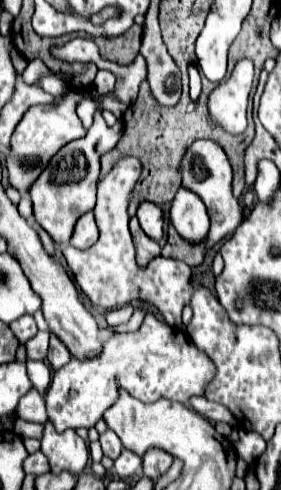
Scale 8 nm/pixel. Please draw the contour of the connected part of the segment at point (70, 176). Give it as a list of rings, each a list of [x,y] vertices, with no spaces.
[[[101,112],[95,114],[93,126],[87,130],[87,134],[79,140],[69,142],[63,146],[49,162],[49,166],[43,170],[39,180],[31,186],[31,200],[33,200],[33,212],[37,224],[53,238],[55,244],[67,244],[71,240],[75,222],[95,206],[95,194],[97,194],[97,178],[101,169],[101,157],[105,152],[113,150],[117,142],[123,136],[123,126],[107,126]]]

